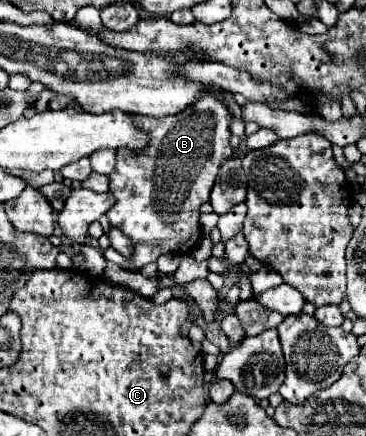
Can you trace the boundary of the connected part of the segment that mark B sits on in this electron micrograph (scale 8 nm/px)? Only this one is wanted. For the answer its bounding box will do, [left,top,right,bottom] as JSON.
[106,91,232,269]

